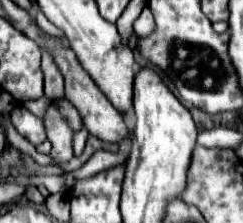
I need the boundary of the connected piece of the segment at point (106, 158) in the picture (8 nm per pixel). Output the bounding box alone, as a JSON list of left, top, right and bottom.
[65,149,127,187]

